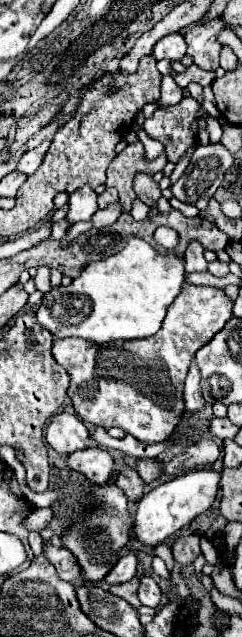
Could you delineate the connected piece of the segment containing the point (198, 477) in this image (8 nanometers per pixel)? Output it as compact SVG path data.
M192 471L176 479L170 479L152 489L150 493L146 493L138 501L138 511L134 515L134 525L132 525L138 543L146 547L156 547L164 543L168 537L172 537L176 531L180 531L184 525L188 525L194 517L210 509L210 505L216 499L218 483L220 483L220 473L216 471Z

